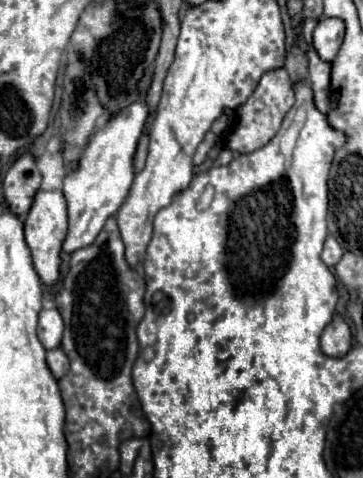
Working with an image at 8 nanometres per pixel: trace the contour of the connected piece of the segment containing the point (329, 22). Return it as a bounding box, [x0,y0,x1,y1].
[313,18,345,62]

